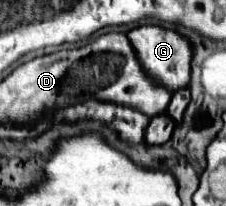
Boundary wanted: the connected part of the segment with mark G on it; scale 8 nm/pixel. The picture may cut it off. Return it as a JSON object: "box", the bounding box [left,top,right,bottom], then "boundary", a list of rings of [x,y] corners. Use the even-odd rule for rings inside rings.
{"box":[127,25,193,91],"boundary":[[[141,25],[135,27],[127,33],[127,37],[131,39],[131,45],[137,53],[137,59],[141,61],[143,69],[159,83],[169,87],[171,91],[183,89],[189,85],[189,73],[191,73],[191,59],[193,59],[193,47],[191,43],[177,31],[173,29],[165,29],[159,25]]]}

